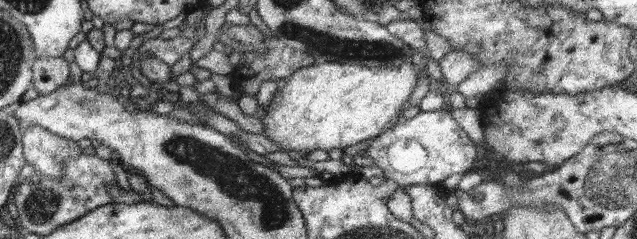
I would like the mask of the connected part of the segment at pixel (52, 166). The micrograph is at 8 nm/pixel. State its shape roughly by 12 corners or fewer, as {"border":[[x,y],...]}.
{"border":[[39,124],[22,135],[35,173],[61,179],[82,149]]}

